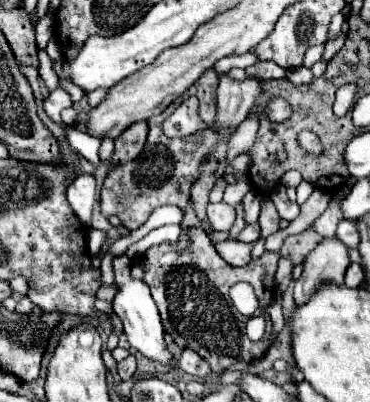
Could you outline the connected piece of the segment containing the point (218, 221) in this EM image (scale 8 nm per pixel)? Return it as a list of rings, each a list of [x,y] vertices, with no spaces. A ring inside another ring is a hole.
[[[218,202],[218,204],[208,204],[208,218],[214,226],[214,230],[222,232],[222,230],[230,230],[236,218],[236,212],[232,206],[228,206],[226,202]]]

